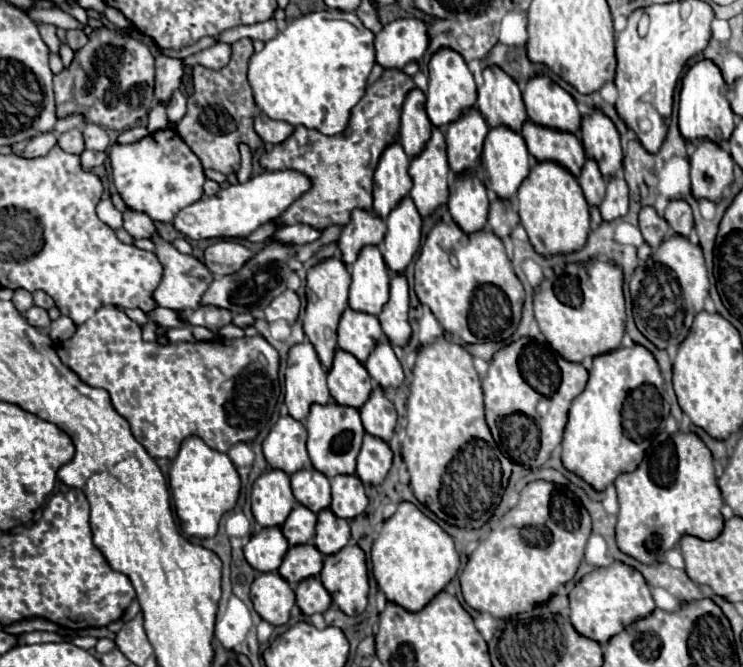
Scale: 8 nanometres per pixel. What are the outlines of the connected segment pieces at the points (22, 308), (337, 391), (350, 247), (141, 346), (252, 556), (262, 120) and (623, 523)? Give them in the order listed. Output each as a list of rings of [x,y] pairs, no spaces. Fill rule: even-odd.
[[[15,290],[15,296],[13,296],[13,304],[15,304],[15,308],[21,312],[21,314],[25,314],[31,306],[33,306],[33,298],[31,298],[31,294],[27,292],[27,290]]]
[[[335,350],[327,384],[337,404],[353,404],[353,408],[361,408],[373,390],[365,366],[345,350]]]
[[[355,208],[351,212],[349,224],[343,226],[339,238],[339,248],[343,252],[345,264],[353,264],[363,246],[381,244],[383,236],[385,236],[385,220],[371,210]]]
[[[111,304],[109,306],[101,306],[95,312],[93,318],[89,318],[87,322],[83,322],[77,328],[77,332],[75,332],[73,338],[69,338],[65,342],[59,342],[57,344],[57,354],[63,360],[63,364],[67,364],[85,384],[95,386],[95,388],[103,388],[103,390],[107,390],[111,394],[111,402],[113,402],[115,410],[129,422],[133,436],[143,444],[143,448],[147,450],[147,454],[151,458],[173,460],[177,456],[177,452],[179,452],[181,442],[187,436],[199,436],[207,446],[211,446],[211,448],[215,448],[219,452],[227,452],[237,442],[251,442],[259,434],[259,430],[269,422],[269,418],[273,414],[273,408],[277,404],[279,392],[281,392],[281,388],[279,388],[279,354],[277,354],[277,350],[263,336],[257,334],[253,338],[243,336],[243,338],[235,338],[235,340],[223,338],[223,340],[211,340],[211,342],[177,342],[177,344],[173,344],[173,342],[167,342],[167,344],[145,342],[141,338],[141,326],[137,322],[133,322],[131,318],[127,318],[127,314],[123,310],[119,310],[117,306],[111,306]]]
[[[269,526],[253,534],[245,544],[243,552],[247,562],[259,572],[275,572],[281,566],[281,560],[289,548],[289,542],[281,534],[281,528]]]
[[[265,114],[255,116],[253,122],[255,122],[255,132],[267,144],[279,144],[279,142],[283,142],[293,132],[291,124],[279,122],[279,120],[271,120]]]
[[[661,432],[653,438],[649,452],[641,460],[641,464],[633,472],[621,472],[615,478],[615,488],[619,496],[619,514],[617,514],[617,546],[645,562],[645,564],[657,564],[663,558],[663,552],[673,548],[681,536],[693,534],[703,540],[713,540],[713,536],[719,536],[723,528],[723,516],[721,506],[723,498],[717,486],[717,476],[713,468],[713,458],[709,448],[703,444],[703,440],[693,432],[675,432],[667,434]]]

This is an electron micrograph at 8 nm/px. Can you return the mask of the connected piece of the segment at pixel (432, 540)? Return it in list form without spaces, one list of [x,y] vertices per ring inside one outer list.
[[[399,502],[397,512],[383,522],[379,538],[373,542],[371,560],[379,590],[385,592],[387,600],[411,612],[421,610],[459,570],[453,538],[411,502]]]

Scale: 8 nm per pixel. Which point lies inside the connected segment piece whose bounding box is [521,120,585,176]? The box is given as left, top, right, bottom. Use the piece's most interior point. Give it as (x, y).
(544, 143)

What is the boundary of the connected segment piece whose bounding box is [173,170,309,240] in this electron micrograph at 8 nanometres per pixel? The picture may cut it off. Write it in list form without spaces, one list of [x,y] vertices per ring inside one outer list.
[[[263,172],[243,184],[221,188],[215,196],[203,196],[197,202],[185,206],[173,218],[173,226],[177,232],[189,236],[191,240],[245,238],[261,224],[267,224],[285,212],[285,208],[289,208],[289,204],[293,204],[293,200],[297,200],[305,188],[309,188],[309,178],[301,176],[301,172]]]

